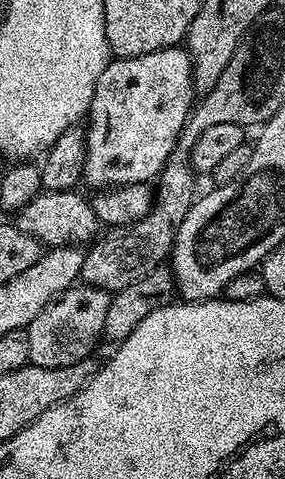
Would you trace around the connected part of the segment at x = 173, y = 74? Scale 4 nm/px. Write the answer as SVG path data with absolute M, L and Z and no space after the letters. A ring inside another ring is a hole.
M184 48L110 60L95 83L89 104L84 184L100 191L114 185L152 182L169 162L194 103L193 64Z

